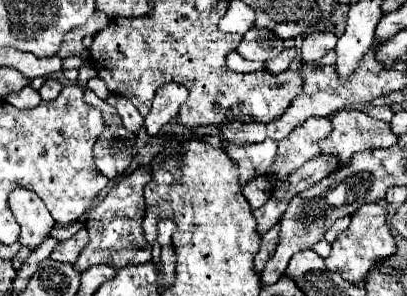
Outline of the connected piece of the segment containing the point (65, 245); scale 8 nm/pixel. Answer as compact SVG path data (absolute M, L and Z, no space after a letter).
M83 227L83 229L79 229L71 239L59 241L57 247L55 247L53 253L51 253L51 259L73 263L73 261L77 259L77 255L81 253L81 249L87 245L87 241L89 241L89 233L87 233L87 229Z

